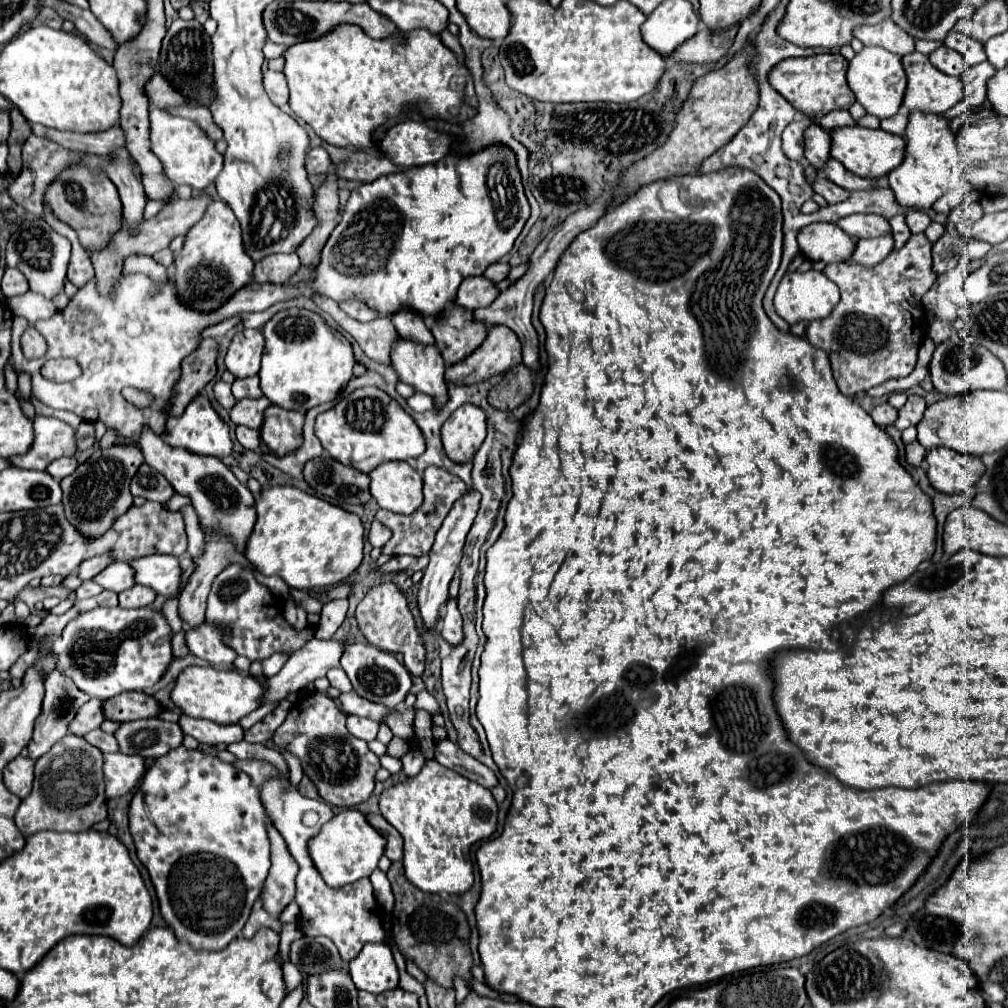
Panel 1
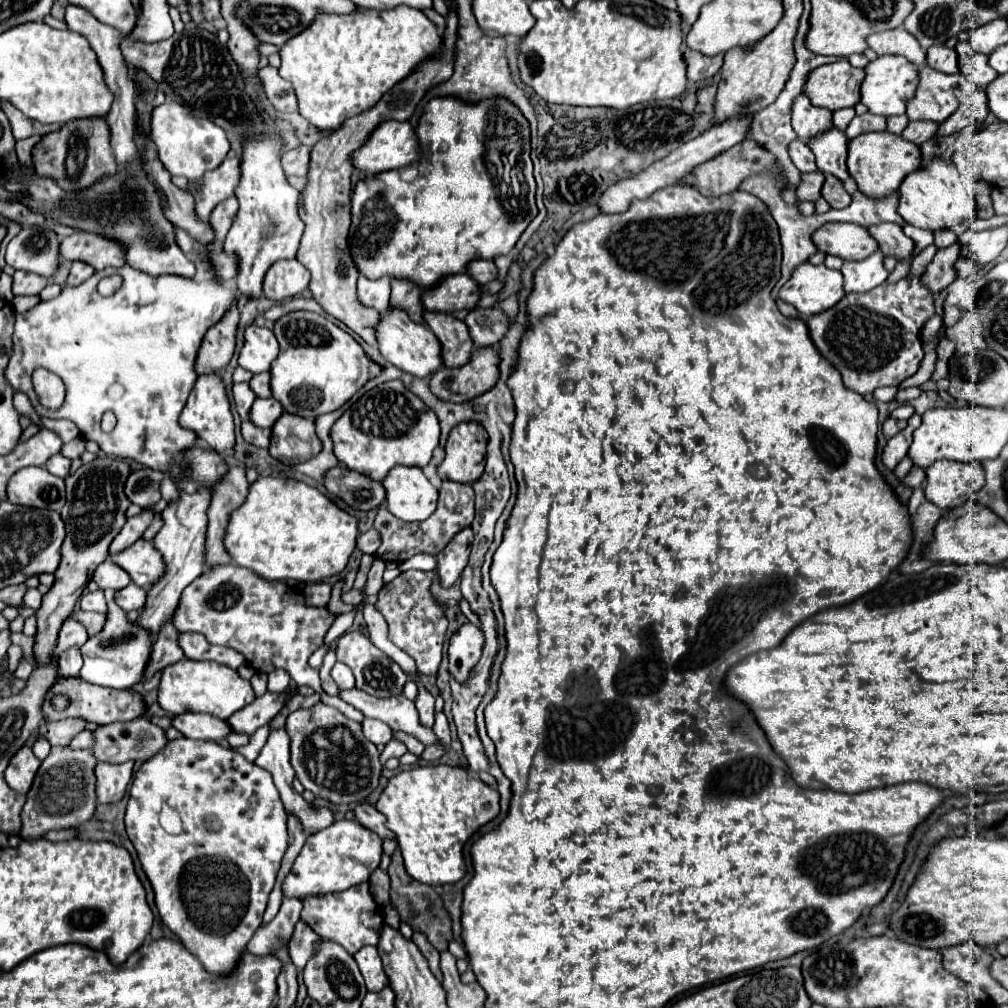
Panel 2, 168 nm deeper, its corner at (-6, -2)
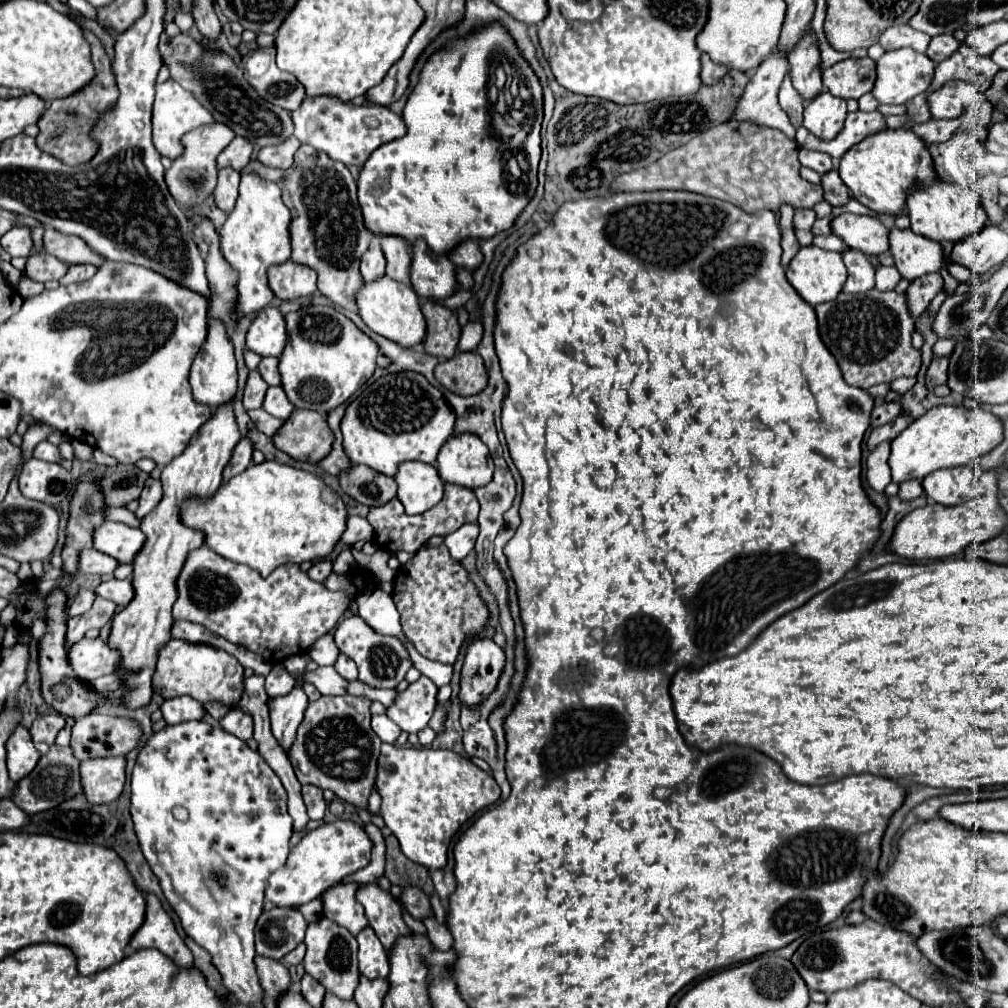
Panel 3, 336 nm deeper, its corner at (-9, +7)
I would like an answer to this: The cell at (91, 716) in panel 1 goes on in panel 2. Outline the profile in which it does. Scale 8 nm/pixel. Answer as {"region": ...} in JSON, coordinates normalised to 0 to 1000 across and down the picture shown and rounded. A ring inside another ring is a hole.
{"region":[[[66,712],[59,716],[45,716],[39,722],[39,728],[45,730],[53,740],[66,740],[84,722],[86,722],[86,716],[82,716],[80,712]]]}

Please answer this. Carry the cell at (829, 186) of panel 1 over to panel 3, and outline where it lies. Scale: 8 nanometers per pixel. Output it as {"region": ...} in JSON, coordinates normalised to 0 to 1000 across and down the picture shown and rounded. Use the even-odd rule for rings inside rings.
{"region":[[[829,170],[815,174],[815,188],[817,188],[817,199],[821,199],[825,205],[839,203],[843,199],[843,191],[839,184],[835,184],[835,178]]]}

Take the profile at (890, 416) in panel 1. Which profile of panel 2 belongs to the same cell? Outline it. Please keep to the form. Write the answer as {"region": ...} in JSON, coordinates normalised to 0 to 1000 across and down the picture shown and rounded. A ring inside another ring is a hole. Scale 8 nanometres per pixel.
{"region":[[[880,415],[880,417],[876,419],[876,431],[878,431],[878,433],[888,433],[888,431],[890,431],[890,429],[894,429],[898,423],[900,423],[900,419],[898,419],[898,417]]]}

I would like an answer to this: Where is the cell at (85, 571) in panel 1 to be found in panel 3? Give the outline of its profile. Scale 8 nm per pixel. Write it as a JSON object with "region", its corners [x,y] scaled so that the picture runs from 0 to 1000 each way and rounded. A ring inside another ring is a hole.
{"region":[[[147,473],[145,481],[143,481],[143,487],[139,491],[139,503],[135,507],[135,513],[139,515],[145,509],[149,509],[157,501],[159,493],[161,493],[161,481],[159,481],[159,477],[153,475],[153,473]]]}

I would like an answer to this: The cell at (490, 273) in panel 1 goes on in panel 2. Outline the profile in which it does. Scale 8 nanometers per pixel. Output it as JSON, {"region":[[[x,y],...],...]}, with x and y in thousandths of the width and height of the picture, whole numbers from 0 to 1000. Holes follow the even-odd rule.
{"region":[[[471,258],[465,262],[463,272],[475,282],[483,282],[493,276],[493,264],[489,262],[489,258]]]}

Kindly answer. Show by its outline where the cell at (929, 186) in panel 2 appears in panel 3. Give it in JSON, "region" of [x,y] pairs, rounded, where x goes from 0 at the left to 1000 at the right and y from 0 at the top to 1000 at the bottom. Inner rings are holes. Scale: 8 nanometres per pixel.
{"region":[[[929,180],[927,184],[919,188],[911,188],[901,195],[901,215],[903,215],[903,227],[909,233],[921,235],[925,239],[954,239],[962,235],[964,231],[970,231],[978,225],[978,209],[970,197],[970,193],[958,186]]]}

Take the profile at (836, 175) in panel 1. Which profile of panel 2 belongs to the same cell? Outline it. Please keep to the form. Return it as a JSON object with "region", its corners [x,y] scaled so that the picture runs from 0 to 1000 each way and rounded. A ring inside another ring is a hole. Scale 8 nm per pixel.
{"region":[[[826,127],[824,131],[814,133],[814,137],[807,137],[805,141],[801,141],[801,145],[809,153],[811,167],[816,173],[826,173],[834,181],[844,177],[840,173],[840,163],[838,163],[838,159],[840,159],[840,135],[834,129]]]}

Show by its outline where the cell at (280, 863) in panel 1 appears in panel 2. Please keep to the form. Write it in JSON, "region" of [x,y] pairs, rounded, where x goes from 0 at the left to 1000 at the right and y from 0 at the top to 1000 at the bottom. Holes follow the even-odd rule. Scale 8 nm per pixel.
{"region":[[[281,891],[281,897],[277,901],[277,907],[263,919],[259,919],[249,935],[245,937],[245,942],[249,946],[269,946],[279,938],[279,933],[287,935],[289,925],[297,913],[299,907],[299,893],[295,891]]]}

